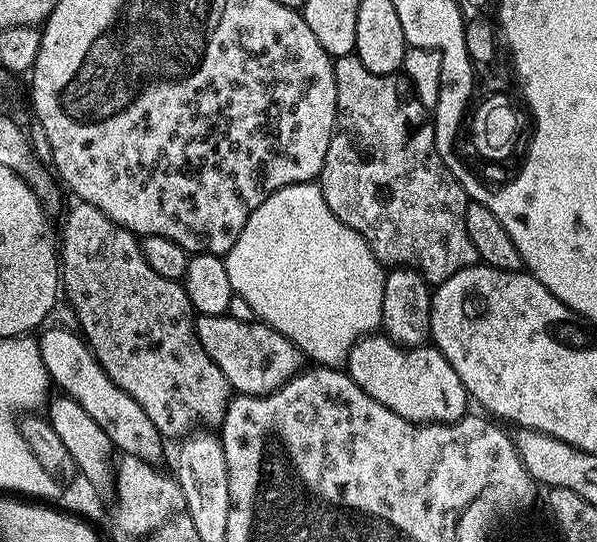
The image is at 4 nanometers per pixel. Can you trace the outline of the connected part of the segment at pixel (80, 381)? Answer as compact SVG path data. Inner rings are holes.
M52 327L44 336L39 336L40 357L44 362L44 368L48 370L49 380L60 386L59 390L74 400L82 409L90 415L106 437L110 437L113 448L124 455L133 455L153 465L159 464L164 455L164 449L160 445L162 436L160 431L142 413L142 405L134 401L100 367L87 343L75 330L67 331L64 327Z

